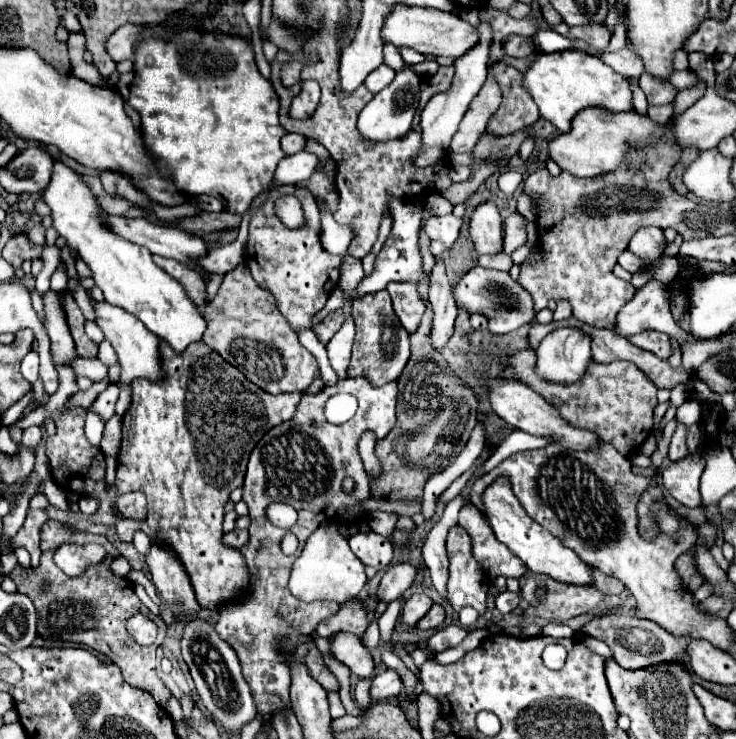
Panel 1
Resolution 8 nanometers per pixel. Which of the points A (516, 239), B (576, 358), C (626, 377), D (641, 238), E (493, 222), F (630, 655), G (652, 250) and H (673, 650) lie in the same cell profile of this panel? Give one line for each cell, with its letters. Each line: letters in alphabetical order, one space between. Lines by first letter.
A
B
C
D G
E
F H

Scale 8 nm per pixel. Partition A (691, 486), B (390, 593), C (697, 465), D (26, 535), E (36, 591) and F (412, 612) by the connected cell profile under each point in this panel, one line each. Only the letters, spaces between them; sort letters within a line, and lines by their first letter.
A C
B
D
E
F

